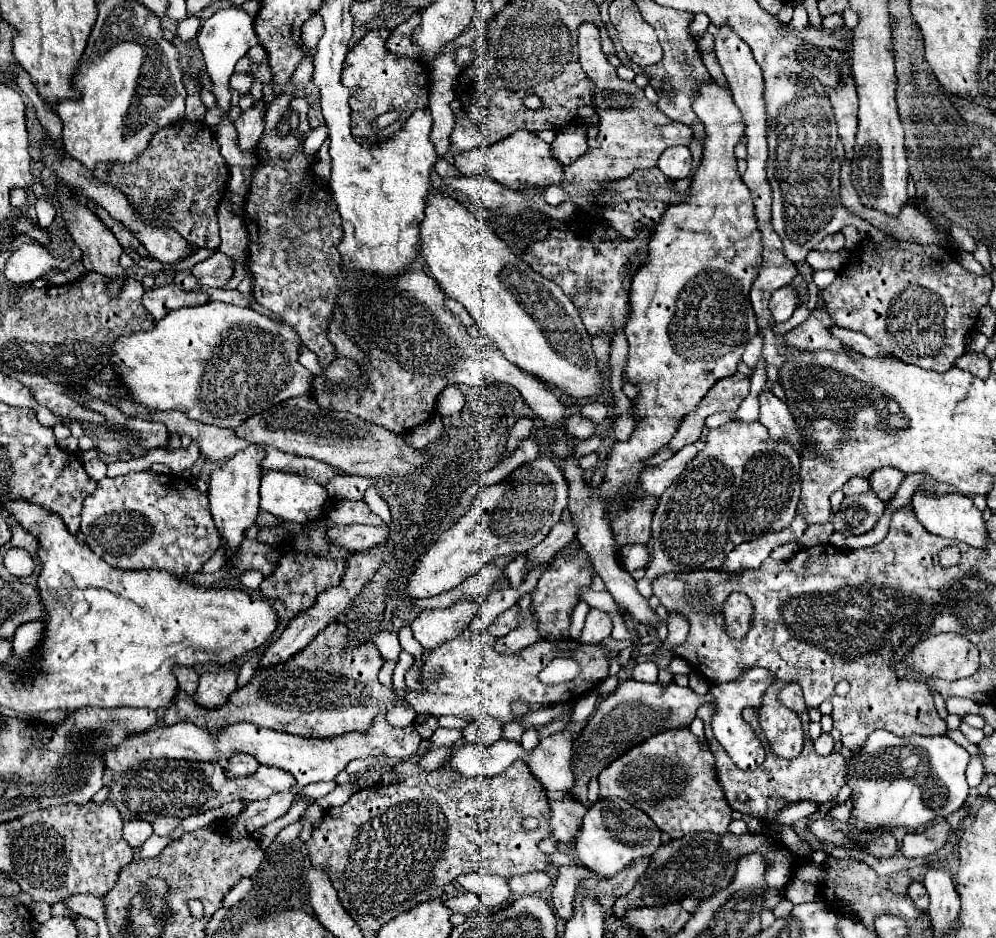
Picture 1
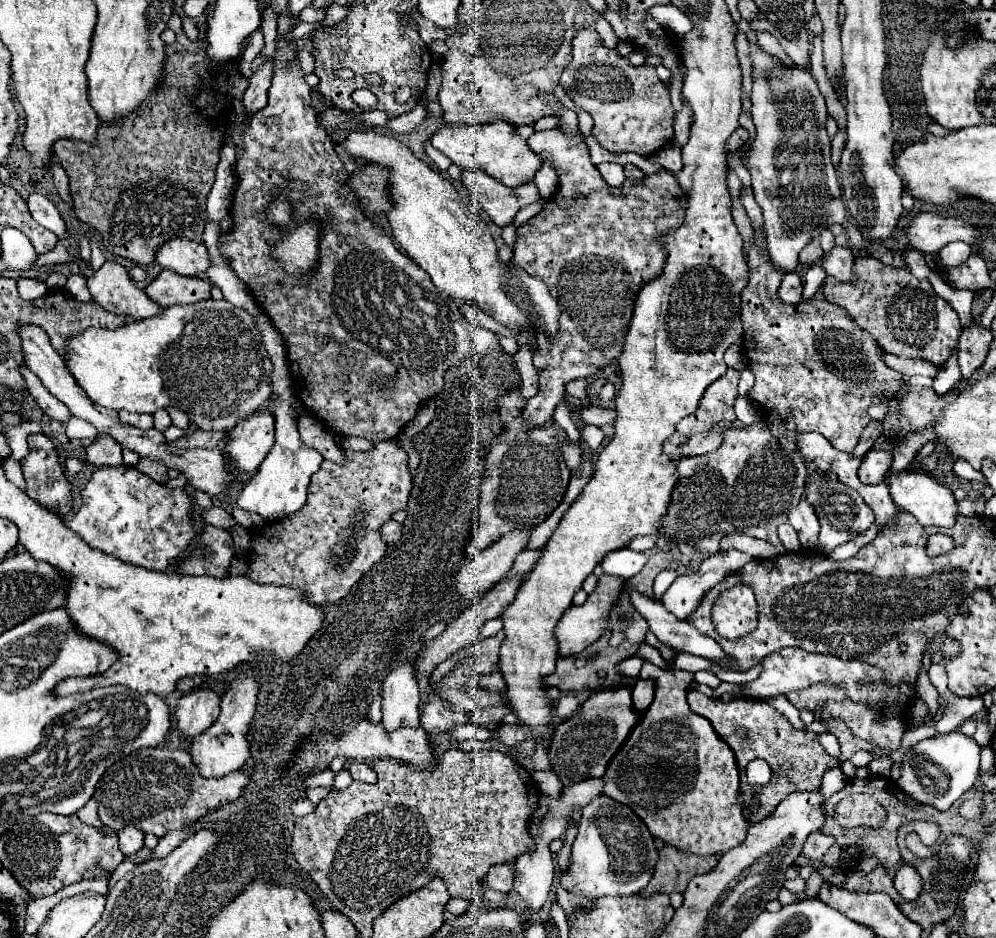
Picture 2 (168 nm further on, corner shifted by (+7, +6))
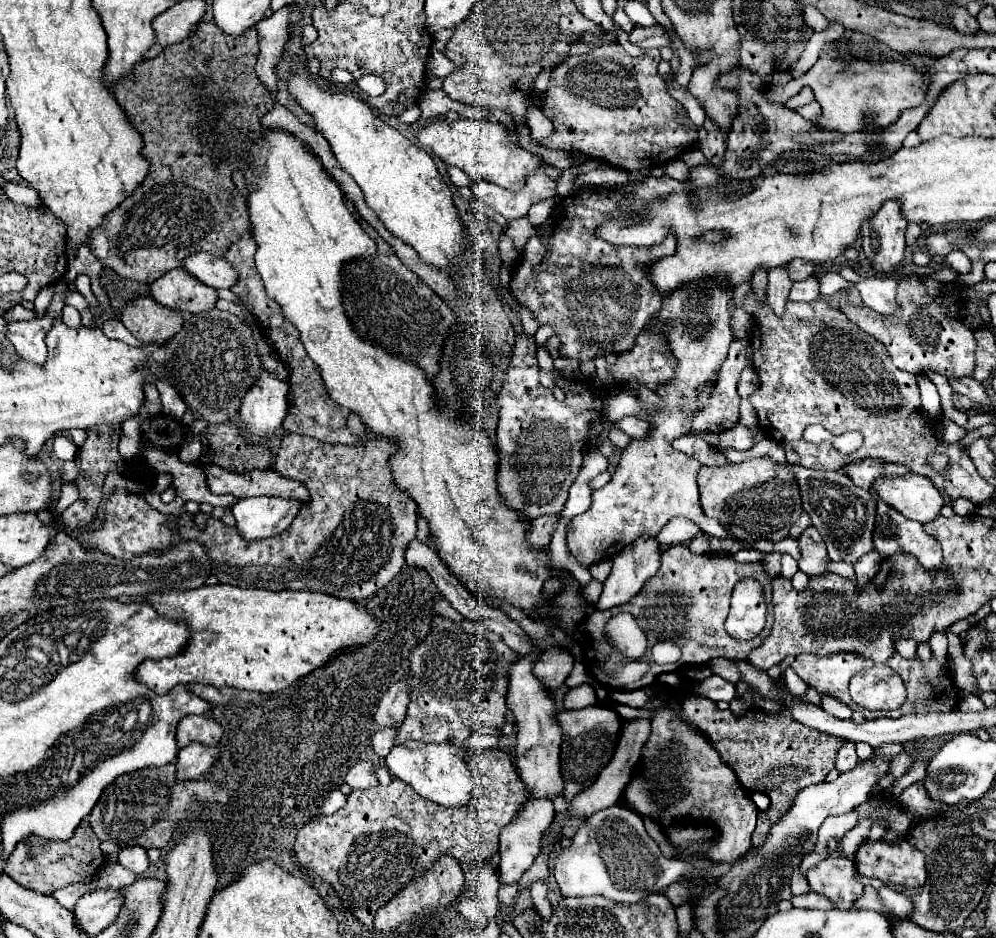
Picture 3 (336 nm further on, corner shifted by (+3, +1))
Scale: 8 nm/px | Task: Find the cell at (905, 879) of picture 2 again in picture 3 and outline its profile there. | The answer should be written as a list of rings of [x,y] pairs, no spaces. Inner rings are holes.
[[[904,838],[894,844],[886,844],[884,840],[866,842],[858,848],[856,856],[856,870],[866,878],[880,879],[886,886],[906,886],[906,888],[920,888],[926,882],[926,868],[924,856]]]

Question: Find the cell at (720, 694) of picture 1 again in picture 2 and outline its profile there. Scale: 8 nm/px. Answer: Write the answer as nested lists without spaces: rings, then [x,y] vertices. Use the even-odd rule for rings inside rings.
[[[788,647],[782,651],[776,651],[772,655],[768,655],[762,661],[764,669],[760,673],[760,677],[756,681],[744,683],[744,695],[748,697],[774,697],[780,693],[788,693],[794,689],[806,689],[814,683],[828,683],[834,687],[840,687],[846,691],[846,695],[850,699],[854,699],[856,703],[868,703],[868,705],[876,705],[884,701],[884,693],[888,689],[888,683],[884,681],[884,673],[880,667],[874,667],[870,663],[862,663],[862,661],[842,661],[834,655],[828,653],[808,653],[804,649],[796,649],[796,647]],[[868,677],[872,681],[872,685],[862,687],[858,681]]]

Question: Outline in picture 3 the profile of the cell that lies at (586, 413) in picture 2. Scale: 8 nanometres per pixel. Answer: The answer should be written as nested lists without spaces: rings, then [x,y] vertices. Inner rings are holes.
[[[624,416],[616,422],[616,428],[620,428],[630,438],[644,438],[648,434],[648,424],[636,416]]]

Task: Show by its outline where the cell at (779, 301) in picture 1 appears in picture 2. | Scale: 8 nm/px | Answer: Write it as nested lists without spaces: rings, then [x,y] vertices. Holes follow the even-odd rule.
[[[786,273],[778,291],[784,303],[800,303],[802,301],[802,279],[798,273]]]

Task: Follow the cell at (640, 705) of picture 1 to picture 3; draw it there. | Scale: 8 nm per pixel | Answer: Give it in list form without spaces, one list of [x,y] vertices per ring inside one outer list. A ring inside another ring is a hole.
[[[586,706],[580,710],[562,710],[556,720],[562,726],[562,754],[560,754],[560,770],[564,778],[564,798],[570,800],[590,784],[594,784],[598,772],[612,760],[622,720],[614,710],[600,706]]]

